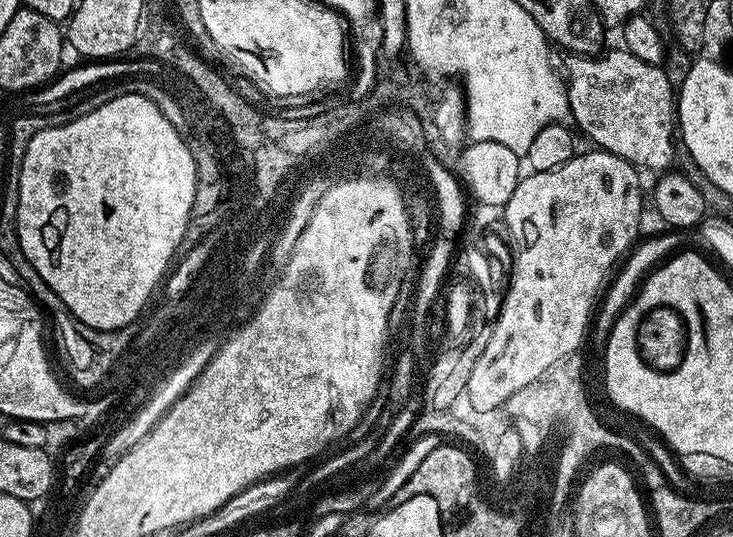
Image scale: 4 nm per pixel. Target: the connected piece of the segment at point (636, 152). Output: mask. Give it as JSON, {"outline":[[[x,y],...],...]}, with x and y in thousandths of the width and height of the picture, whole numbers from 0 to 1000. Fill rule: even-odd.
{"outline":[[[829,93],[810,104],[776,102],[774,112],[772,169],[779,229],[787,240],[791,236],[813,266],[809,270],[817,281],[838,287],[864,305],[869,317],[885,313],[887,318],[895,320],[894,324],[900,324],[915,315],[922,276],[917,246],[920,253],[925,194],[920,184],[917,155],[909,145],[905,125],[876,115],[876,108],[865,108],[865,101],[850,93],[842,97]]]}

